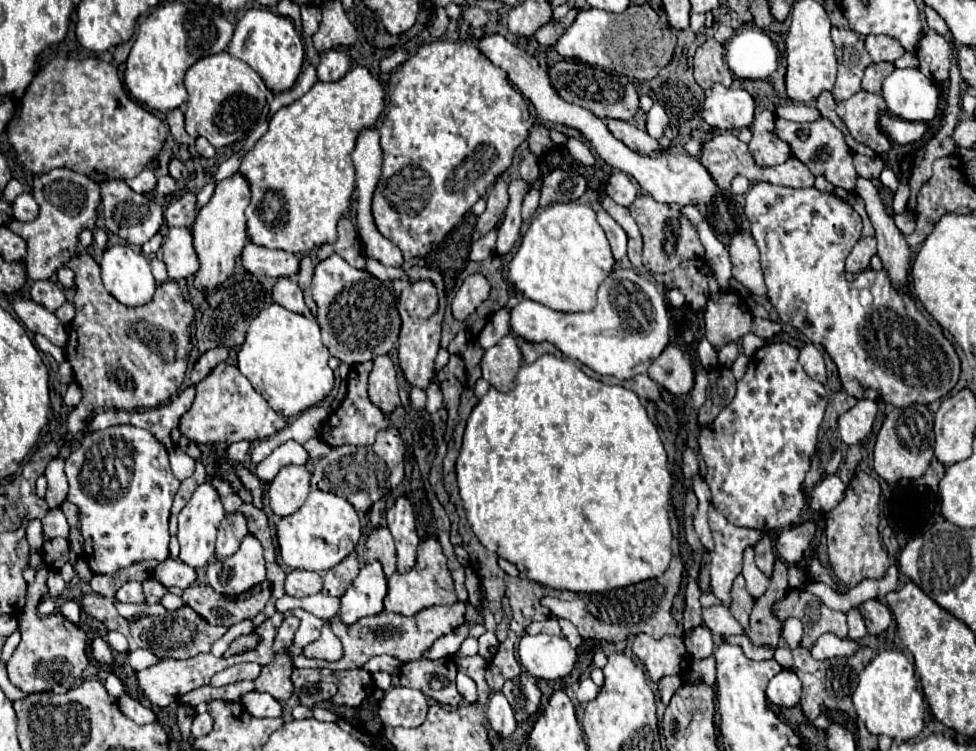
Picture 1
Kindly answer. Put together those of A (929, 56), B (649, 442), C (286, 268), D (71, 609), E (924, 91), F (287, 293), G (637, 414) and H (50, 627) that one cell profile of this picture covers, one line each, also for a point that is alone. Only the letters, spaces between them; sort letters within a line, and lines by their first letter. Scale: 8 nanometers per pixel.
A
B G
C
D
E
F
H

